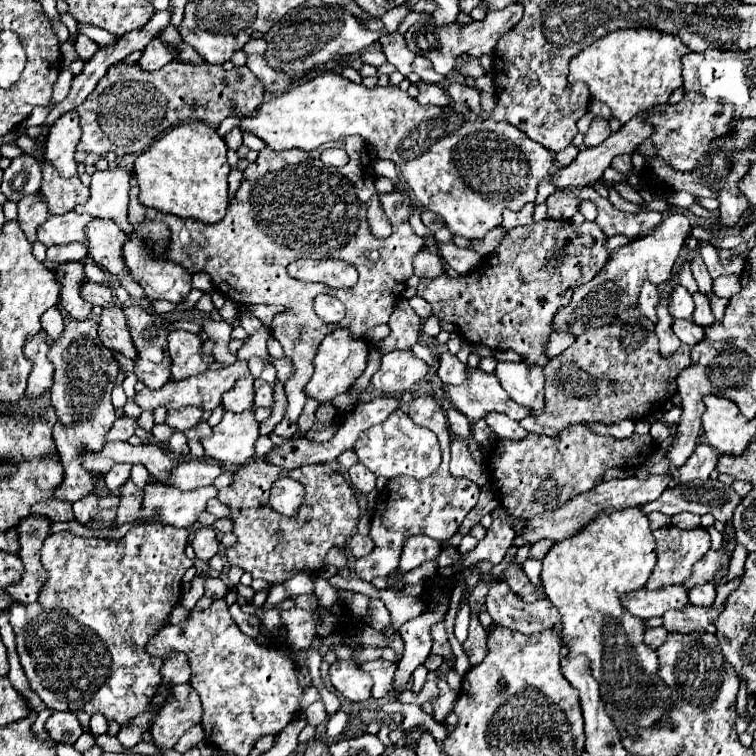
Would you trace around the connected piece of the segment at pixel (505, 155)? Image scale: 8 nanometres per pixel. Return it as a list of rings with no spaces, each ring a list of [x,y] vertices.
[[[338,73],[316,75],[314,79],[308,79],[306,83],[300,83],[290,91],[274,97],[272,101],[262,103],[254,115],[236,117],[240,119],[240,131],[260,137],[276,151],[312,151],[346,135],[362,135],[376,147],[380,159],[396,161],[420,205],[440,215],[454,235],[466,237],[470,241],[484,239],[488,231],[498,227],[502,223],[504,209],[520,211],[526,203],[534,201],[538,183],[552,171],[550,151],[540,143],[530,141],[520,129],[506,121],[482,119],[462,103],[450,103],[448,107],[422,107],[398,85],[366,89],[364,85],[356,85]]]

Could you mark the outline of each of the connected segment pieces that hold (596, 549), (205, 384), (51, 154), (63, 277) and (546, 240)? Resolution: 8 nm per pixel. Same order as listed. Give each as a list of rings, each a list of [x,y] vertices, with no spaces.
[[[626,507],[622,511],[616,511],[616,513],[610,513],[610,515],[604,515],[600,513],[590,525],[586,525],[586,529],[582,529],[580,533],[576,533],[574,537],[566,539],[566,541],[560,541],[558,545],[554,543],[554,547],[550,549],[550,553],[544,557],[542,561],[542,585],[544,585],[544,591],[546,591],[546,597],[556,605],[556,609],[560,611],[562,615],[562,639],[564,639],[564,657],[576,657],[576,655],[586,655],[588,661],[590,661],[590,671],[594,675],[594,679],[600,683],[600,693],[602,693],[602,699],[606,701],[606,709],[614,721],[614,725],[618,729],[626,729],[632,737],[638,735],[638,729],[650,729],[650,725],[658,725],[658,721],[664,717],[664,713],[668,709],[672,709],[672,689],[658,677],[658,653],[656,649],[650,649],[642,639],[644,639],[644,633],[646,633],[646,621],[642,621],[640,617],[634,617],[626,611],[626,607],[620,603],[620,595],[624,593],[632,593],[632,591],[638,591],[646,585],[652,569],[656,565],[656,541],[654,541],[654,535],[648,527],[648,517],[640,511],[640,507]]]
[[[236,361],[232,363],[230,367],[224,367],[220,371],[206,371],[206,373],[200,373],[200,375],[194,375],[194,377],[188,377],[188,379],[182,379],[182,381],[168,381],[162,389],[154,391],[154,389],[144,389],[140,393],[136,393],[136,403],[142,407],[142,409],[156,409],[158,405],[162,407],[168,407],[168,409],[178,409],[178,407],[186,407],[186,405],[194,405],[194,407],[200,407],[204,411],[212,411],[220,405],[220,397],[222,393],[226,393],[228,389],[234,387],[234,383],[240,379],[240,377],[246,377],[246,373],[250,373],[248,369],[248,363],[246,361]]]
[[[72,109],[64,113],[52,127],[46,139],[46,159],[62,173],[62,177],[72,177],[76,173],[76,141],[80,137],[78,111]]]
[[[62,263],[54,273],[60,283],[58,309],[62,309],[72,319],[78,319],[78,321],[88,319],[92,305],[84,301],[84,297],[80,295],[84,281],[86,281],[84,265],[82,263]]]
[[[542,219],[532,225],[514,227],[512,231],[508,231],[500,247],[482,259],[482,265],[478,265],[474,273],[460,279],[452,279],[448,275],[440,275],[436,279],[420,279],[418,295],[432,305],[438,319],[454,323],[468,343],[482,343],[502,351],[512,349],[522,357],[522,363],[544,367],[546,361],[550,361],[550,357],[546,355],[546,347],[552,317],[562,305],[568,305],[576,287],[592,281],[594,275],[604,267],[608,259],[606,239],[606,233],[602,233],[602,229],[594,221],[576,225],[574,221]]]

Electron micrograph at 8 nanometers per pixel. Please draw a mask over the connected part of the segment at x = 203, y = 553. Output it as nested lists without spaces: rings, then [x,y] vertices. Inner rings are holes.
[[[214,527],[196,529],[192,547],[194,547],[194,553],[198,559],[208,561],[212,555],[216,555],[218,553],[218,535],[216,535]]]

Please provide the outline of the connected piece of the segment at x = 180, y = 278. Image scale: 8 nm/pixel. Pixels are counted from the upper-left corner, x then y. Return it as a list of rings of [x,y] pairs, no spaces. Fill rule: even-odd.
[[[140,223],[136,227],[136,233],[138,233],[138,237],[130,239],[124,245],[124,261],[132,273],[132,279],[142,285],[148,299],[166,299],[172,303],[182,303],[188,297],[188,293],[192,291],[192,273],[164,257],[164,251],[168,245],[166,239],[170,237],[166,225],[162,225],[162,223],[144,223],[142,225]],[[156,257],[160,257],[160,261],[156,261]]]

